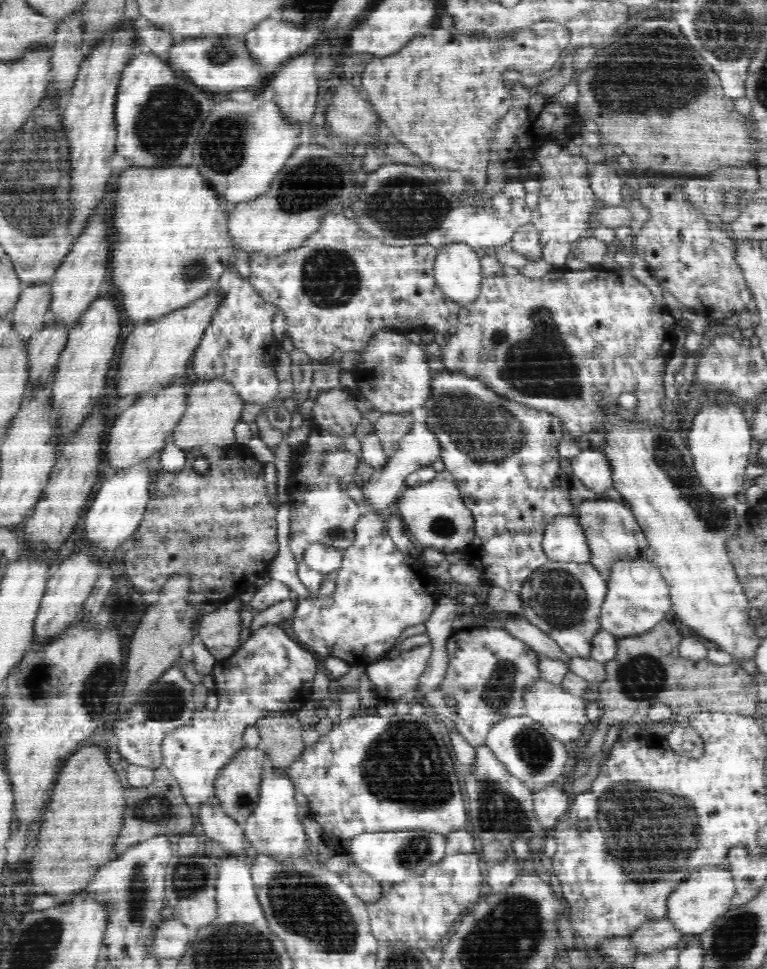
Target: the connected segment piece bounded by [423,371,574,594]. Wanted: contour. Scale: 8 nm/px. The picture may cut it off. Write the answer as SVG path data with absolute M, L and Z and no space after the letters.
M451 371L433 374L432 394L423 408L427 410L425 420L442 445L440 458L445 470L452 473L475 521L475 538L470 542L470 548L464 548L464 556L470 558L467 563L480 570L491 586L519 594L531 575L549 562L542 545L546 526L558 516L574 513L570 499L572 479L564 474L558 463L557 446L565 435L562 419L507 399L479 378Z

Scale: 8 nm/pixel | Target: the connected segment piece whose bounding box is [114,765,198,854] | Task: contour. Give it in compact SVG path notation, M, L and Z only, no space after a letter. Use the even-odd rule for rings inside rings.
M164 765L153 769L153 773L155 779L146 788L130 788L126 796L126 820L114 846L118 854L140 840L152 839L160 834L174 837L188 834L198 821L197 807L186 804L185 796L172 773Z

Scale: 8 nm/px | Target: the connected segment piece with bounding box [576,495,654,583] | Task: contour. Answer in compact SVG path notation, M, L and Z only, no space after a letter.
M598 495L593 500L584 500L578 505L576 519L586 535L591 553L590 563L604 581L609 583L614 563L652 560L654 552L644 537L644 531L637 524L633 511L624 500L612 500L604 495Z

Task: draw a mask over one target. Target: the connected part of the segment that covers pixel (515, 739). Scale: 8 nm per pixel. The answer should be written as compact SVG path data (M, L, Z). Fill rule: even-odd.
M527 714L498 720L490 728L485 745L514 778L531 790L552 787L554 782L565 779L569 774L570 763L566 746L551 735L542 723Z

